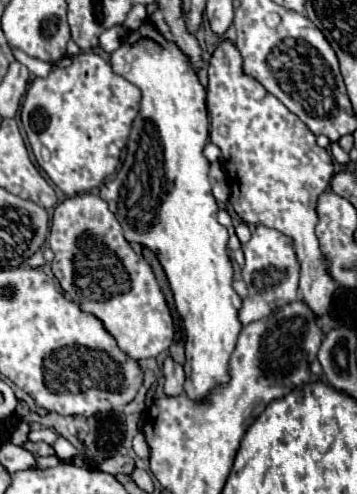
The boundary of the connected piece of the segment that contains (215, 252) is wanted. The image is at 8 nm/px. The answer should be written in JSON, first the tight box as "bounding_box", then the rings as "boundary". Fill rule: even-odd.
{"bounding_box":[100,22,242,400],"boundary":[[[150,22],[146,24],[146,38],[122,44],[122,48],[112,52],[110,62],[116,74],[136,82],[142,92],[142,100],[140,114],[134,120],[130,132],[124,166],[118,170],[118,176],[114,180],[100,188],[100,196],[108,202],[110,212],[114,212],[120,226],[124,228],[124,238],[128,242],[140,242],[142,246],[150,248],[158,256],[168,276],[170,288],[174,292],[176,310],[184,318],[184,328],[188,336],[184,392],[192,400],[196,400],[206,396],[216,384],[228,382],[228,360],[242,330],[242,322],[238,318],[242,298],[232,288],[234,270],[230,262],[230,250],[226,246],[228,230],[216,220],[218,204],[212,196],[208,160],[202,154],[202,148],[209,139],[210,126],[206,112],[206,90],[198,82],[198,76],[188,64],[188,58],[178,50],[176,44],[162,38]]]}

